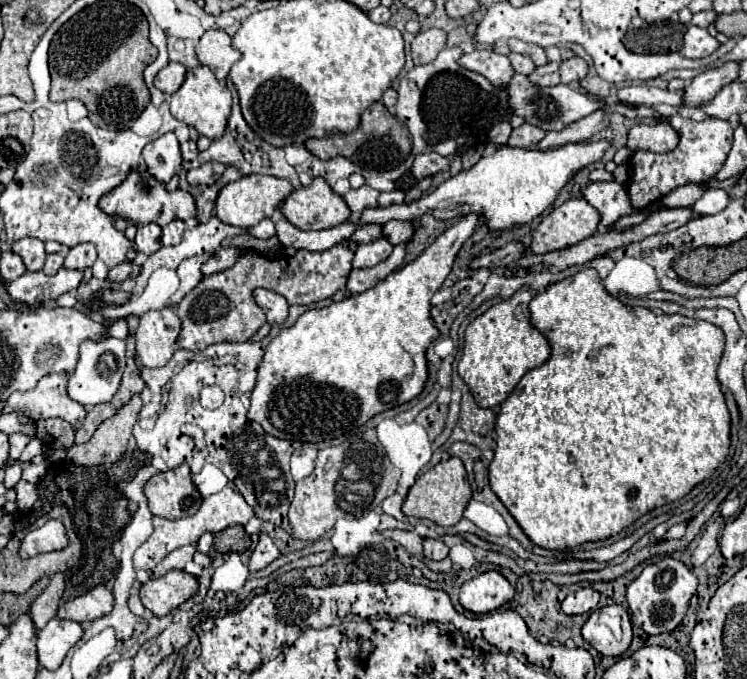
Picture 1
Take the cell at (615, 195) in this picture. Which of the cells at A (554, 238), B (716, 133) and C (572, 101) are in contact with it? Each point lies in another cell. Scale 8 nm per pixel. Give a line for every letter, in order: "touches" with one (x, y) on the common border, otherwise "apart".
A: touches (593, 207)
B: touches (628, 199)
C: apart

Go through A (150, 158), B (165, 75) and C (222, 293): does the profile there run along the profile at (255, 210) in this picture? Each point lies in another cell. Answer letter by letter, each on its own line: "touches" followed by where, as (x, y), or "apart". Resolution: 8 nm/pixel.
A: apart
B: apart
C: apart

